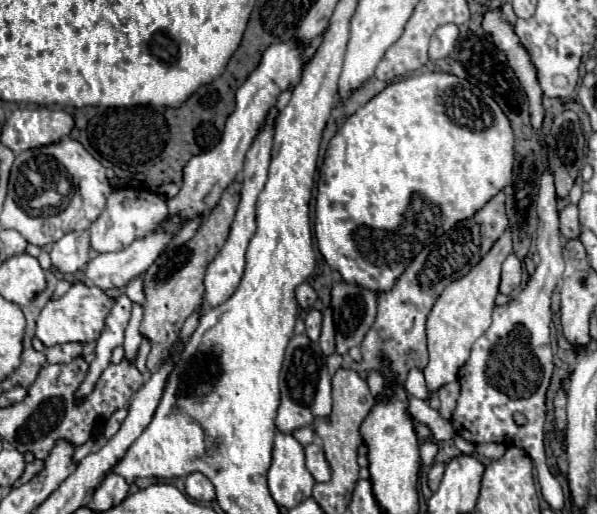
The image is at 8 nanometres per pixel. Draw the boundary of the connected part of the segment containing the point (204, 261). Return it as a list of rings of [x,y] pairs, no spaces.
[[[239,182],[229,184],[225,188],[225,192],[221,194],[217,206],[209,212],[207,220],[197,230],[197,234],[183,246],[161,254],[161,258],[157,258],[157,262],[153,262],[153,266],[149,266],[149,270],[145,270],[145,274],[143,274],[143,288],[145,288],[147,302],[143,304],[141,334],[151,342],[151,352],[147,358],[149,372],[157,370],[157,366],[165,358],[167,350],[177,340],[183,322],[203,302],[205,266],[217,256],[217,252],[221,250],[221,246],[225,244],[225,240],[229,236],[229,228],[231,228],[231,222],[235,218],[235,210],[239,204],[239,190],[241,190]]]

